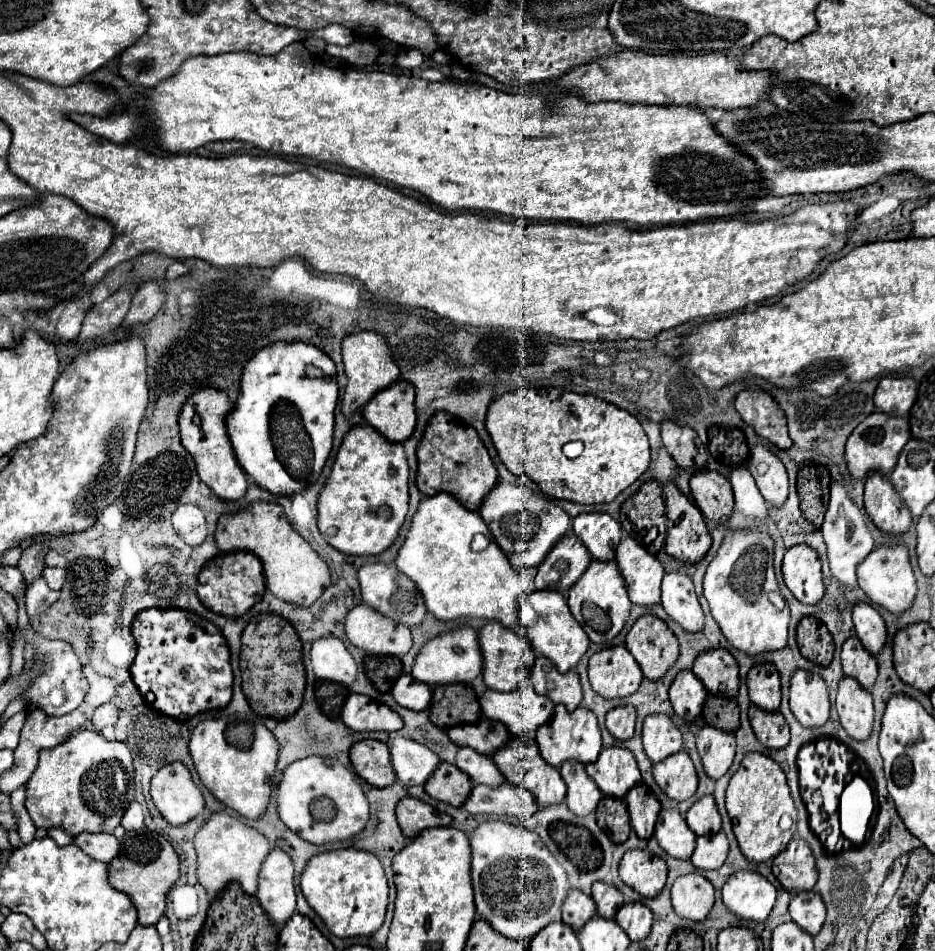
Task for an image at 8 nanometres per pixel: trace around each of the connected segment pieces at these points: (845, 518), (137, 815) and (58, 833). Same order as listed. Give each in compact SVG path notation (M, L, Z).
M831 482L831 500L829 500L825 520L821 524L821 532L825 538L827 550L829 550L827 556L829 556L829 566L831 566L833 576L845 586L855 586L857 584L855 568L861 562L861 558L865 558L865 554L869 554L869 550L875 546L875 542L867 528L863 510L849 498L849 494L841 482Z
M137 800L131 802L131 806L127 808L123 820L121 820L121 826L125 830L143 830L145 824L143 824L143 810L141 810L141 804Z
M49 828L47 830L47 836L51 836L59 846L67 846L67 844L73 844L73 836L65 834L61 828Z

